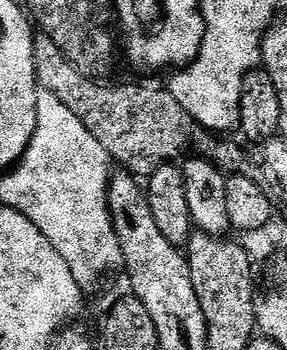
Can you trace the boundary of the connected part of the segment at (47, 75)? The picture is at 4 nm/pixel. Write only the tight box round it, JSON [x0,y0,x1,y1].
[33,33,248,178]

